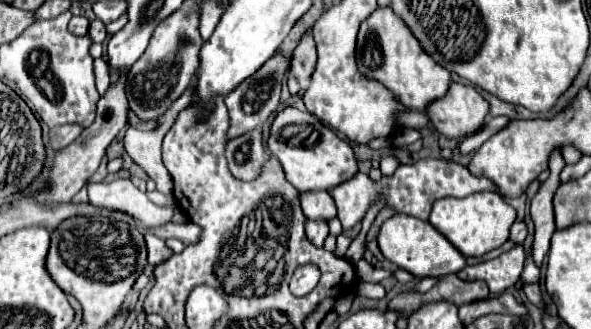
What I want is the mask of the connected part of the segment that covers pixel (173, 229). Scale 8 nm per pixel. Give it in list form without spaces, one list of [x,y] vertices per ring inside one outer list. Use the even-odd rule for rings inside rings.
[[[168,222],[168,226],[164,226],[164,230],[150,230],[152,234],[156,234],[162,240],[168,238],[178,238],[184,246],[196,244],[200,238],[200,226],[196,226],[194,222],[186,222],[186,224],[172,224]]]

